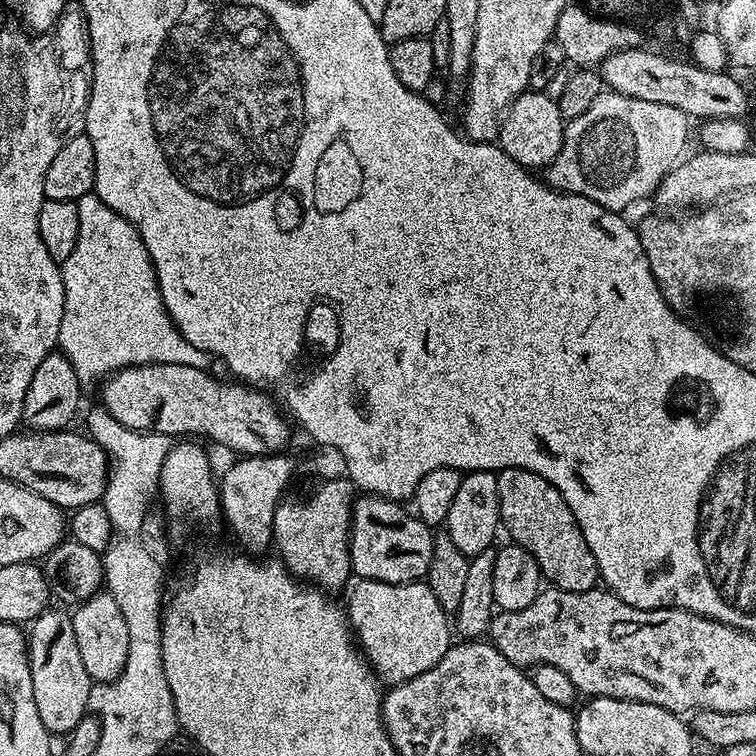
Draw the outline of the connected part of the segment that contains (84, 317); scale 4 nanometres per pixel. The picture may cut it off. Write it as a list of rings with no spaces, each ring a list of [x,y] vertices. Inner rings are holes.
[[[95,191],[86,193],[76,201],[78,206],[78,243],[74,254],[62,262],[60,273],[64,279],[64,309],[58,341],[59,351],[74,366],[81,385],[99,385],[124,368],[136,368],[140,364],[173,364],[207,369],[214,357],[209,352],[190,346],[183,334],[176,329],[158,290],[158,278],[150,254],[138,234],[138,230],[126,218],[120,216],[98,198]]]

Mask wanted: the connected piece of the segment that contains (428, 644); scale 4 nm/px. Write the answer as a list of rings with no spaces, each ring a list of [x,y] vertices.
[[[357,579],[351,588],[346,603],[348,623],[364,659],[385,685],[406,682],[430,670],[444,657],[450,647],[450,616],[427,583],[387,584]]]

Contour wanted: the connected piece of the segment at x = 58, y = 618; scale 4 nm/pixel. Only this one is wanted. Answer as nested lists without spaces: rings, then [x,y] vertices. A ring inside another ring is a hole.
[[[49,606],[45,608],[41,616],[31,621],[27,637],[30,678],[34,682],[34,706],[38,706],[38,718],[42,718],[42,726],[46,726],[49,734],[70,733],[74,730],[74,726],[78,726],[78,722],[82,722],[82,718],[89,711],[88,699],[94,683],[90,674],[86,674],[86,666],[82,666],[82,653],[78,651],[78,642],[74,639],[72,617],[63,607]]]

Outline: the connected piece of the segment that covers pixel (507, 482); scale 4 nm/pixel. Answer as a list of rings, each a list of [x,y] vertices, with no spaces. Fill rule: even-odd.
[[[503,468],[496,473],[498,482],[498,498],[500,499],[500,522],[503,531],[509,532],[511,543],[520,544],[530,554],[534,554],[534,562],[538,562],[540,575],[551,587],[560,588],[563,592],[588,592],[601,583],[598,562],[594,554],[590,554],[590,546],[586,546],[586,538],[562,494],[546,478],[534,474],[525,468]]]

